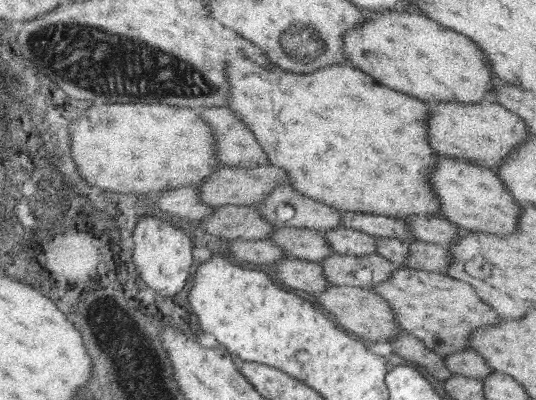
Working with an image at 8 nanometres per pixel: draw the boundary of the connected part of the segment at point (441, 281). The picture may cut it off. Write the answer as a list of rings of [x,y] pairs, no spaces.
[[[397,268],[392,278],[373,290],[392,304],[405,332],[420,338],[431,350],[444,357],[471,349],[470,338],[478,328],[495,326],[506,319],[493,306],[485,304],[471,284],[447,274]]]

